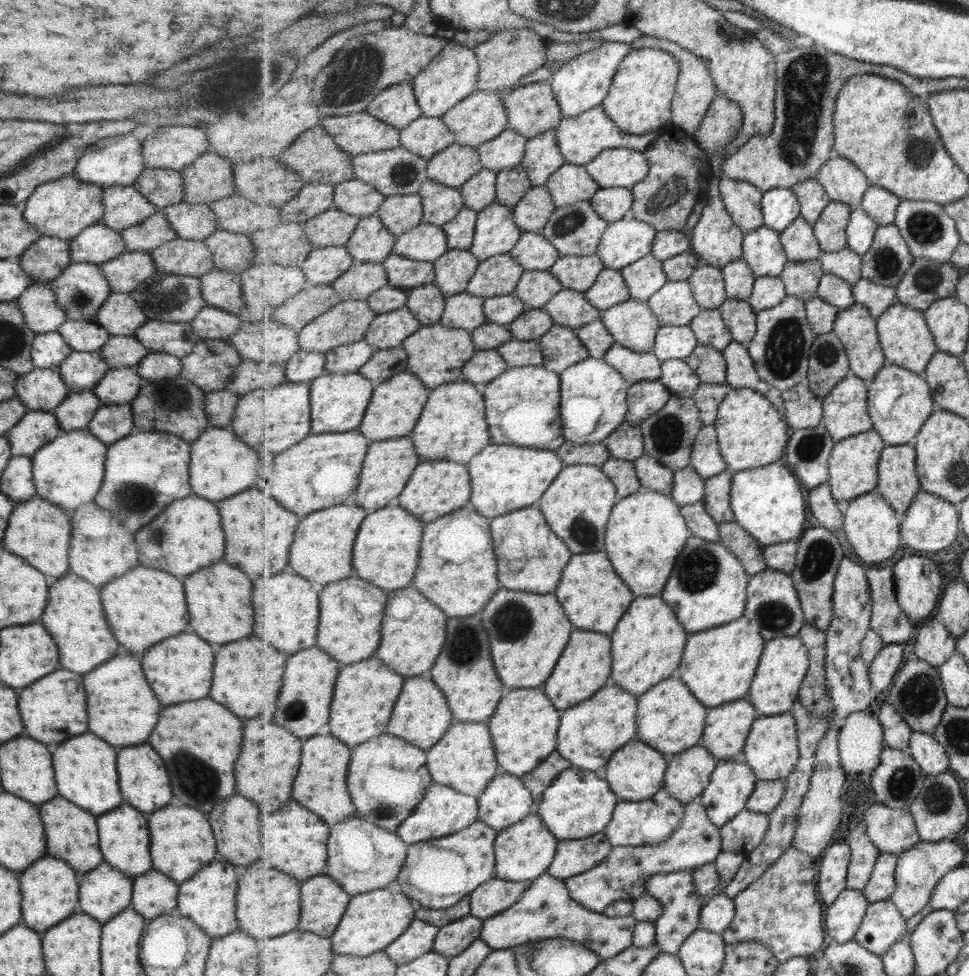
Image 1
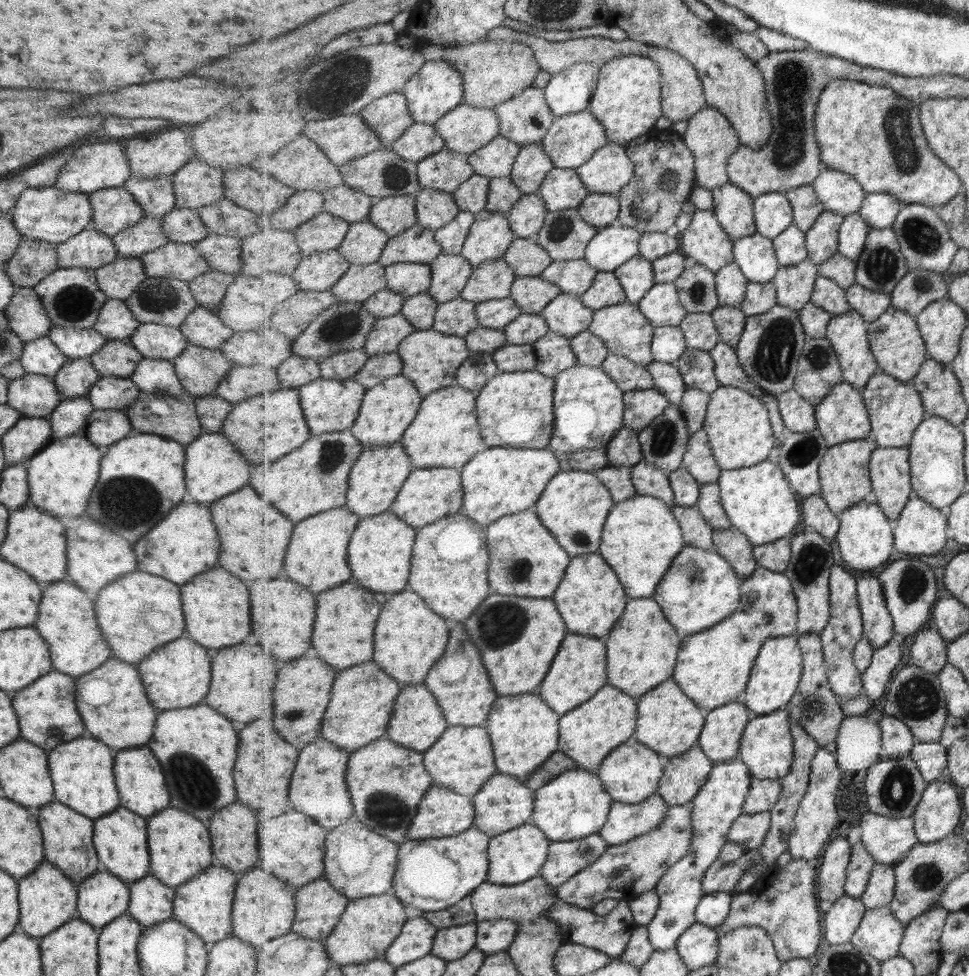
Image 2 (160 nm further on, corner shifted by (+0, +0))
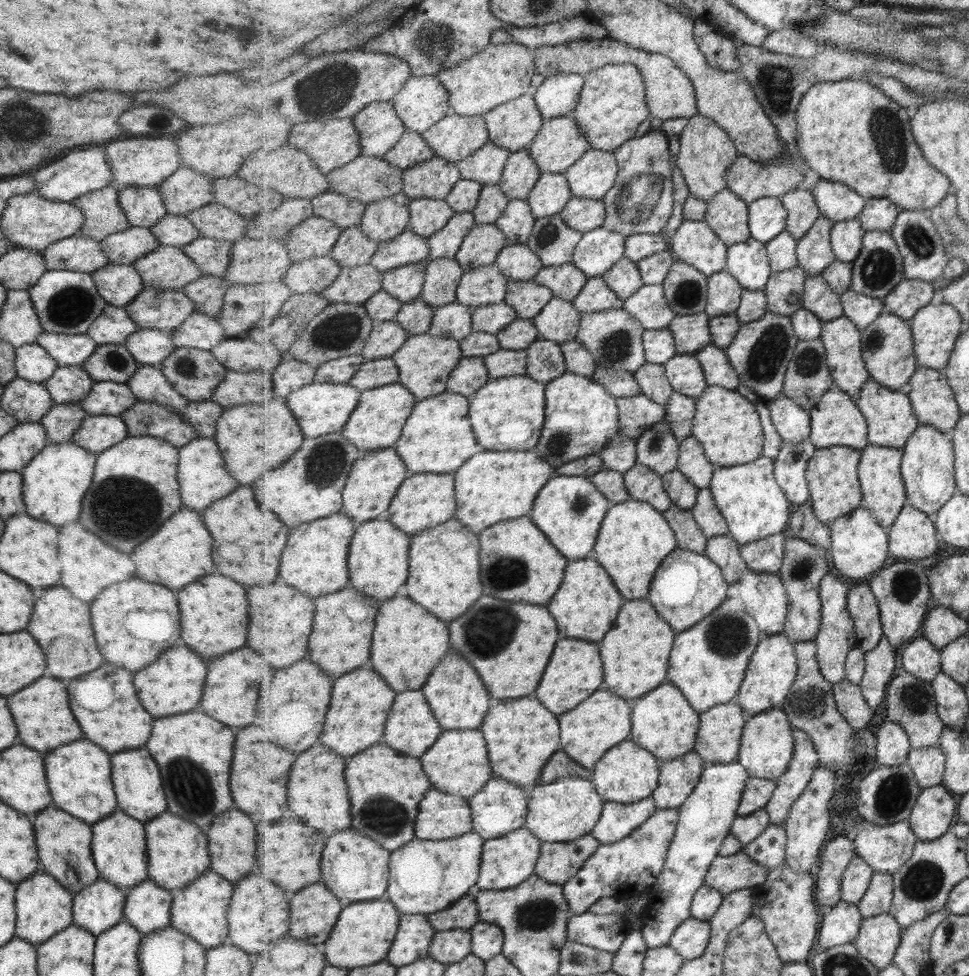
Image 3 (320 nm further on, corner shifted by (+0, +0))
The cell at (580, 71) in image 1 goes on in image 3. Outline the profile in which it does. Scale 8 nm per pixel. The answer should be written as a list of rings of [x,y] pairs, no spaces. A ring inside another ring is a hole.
[[[556,73],[555,76],[547,77],[532,91],[543,119],[574,113],[575,108],[579,106],[583,86],[586,86],[586,78],[581,74]]]

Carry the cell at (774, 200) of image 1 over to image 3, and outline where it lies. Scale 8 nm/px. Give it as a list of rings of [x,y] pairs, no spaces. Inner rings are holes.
[[[765,197],[750,205],[750,230],[752,237],[768,243],[787,228],[788,210],[780,197]]]

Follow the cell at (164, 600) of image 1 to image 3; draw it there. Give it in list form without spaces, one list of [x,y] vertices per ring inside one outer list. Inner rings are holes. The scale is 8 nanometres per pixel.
[[[135,576],[133,580],[119,582],[105,588],[91,602],[89,610],[91,610],[94,639],[101,657],[105,662],[115,664],[117,668],[125,668],[127,672],[137,672],[143,666],[151,664],[163,650],[167,650],[179,638],[179,614],[177,614],[177,602],[173,594],[163,586],[143,582],[141,578],[137,580]],[[133,612],[135,614],[139,612],[139,616],[143,614],[145,618],[149,618],[149,622],[147,620],[133,622],[133,618],[129,620]]]

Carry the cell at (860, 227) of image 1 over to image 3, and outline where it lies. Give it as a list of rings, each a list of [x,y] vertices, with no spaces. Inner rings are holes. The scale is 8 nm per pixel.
[[[859,218],[839,221],[831,231],[832,249],[837,259],[854,262],[862,253],[867,231]]]

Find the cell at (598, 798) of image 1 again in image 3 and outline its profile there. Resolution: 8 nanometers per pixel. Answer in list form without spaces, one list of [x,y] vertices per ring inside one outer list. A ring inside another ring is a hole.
[[[567,776],[551,784],[537,784],[530,796],[530,812],[526,827],[542,842],[569,842],[591,835],[602,817],[607,800],[598,793],[590,779],[581,776]]]

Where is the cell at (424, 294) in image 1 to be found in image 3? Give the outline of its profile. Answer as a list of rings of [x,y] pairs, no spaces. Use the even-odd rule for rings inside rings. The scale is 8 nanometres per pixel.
[[[419,298],[402,303],[402,309],[395,320],[411,335],[425,334],[431,329],[434,312],[435,308],[430,303]]]

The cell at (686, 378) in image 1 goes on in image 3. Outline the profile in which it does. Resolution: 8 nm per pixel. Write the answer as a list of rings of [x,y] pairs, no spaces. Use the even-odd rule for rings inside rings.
[[[647,362],[641,369],[636,370],[634,375],[642,387],[642,394],[653,398],[655,402],[666,405],[675,394],[664,365]]]

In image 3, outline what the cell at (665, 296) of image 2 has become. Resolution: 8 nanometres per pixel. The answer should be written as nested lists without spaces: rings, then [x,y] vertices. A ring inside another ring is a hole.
[[[643,285],[639,292],[624,300],[624,309],[632,312],[646,330],[658,330],[671,326],[676,312],[670,307],[665,286]]]

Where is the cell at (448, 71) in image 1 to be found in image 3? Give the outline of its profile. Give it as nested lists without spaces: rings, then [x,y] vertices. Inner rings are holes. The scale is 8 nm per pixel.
[[[427,75],[412,77],[392,100],[399,118],[406,124],[409,131],[424,133],[452,113],[450,91],[439,81],[439,76]]]

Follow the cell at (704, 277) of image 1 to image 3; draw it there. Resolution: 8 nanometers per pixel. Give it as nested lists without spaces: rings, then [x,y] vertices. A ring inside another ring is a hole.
[[[677,260],[663,281],[670,307],[677,315],[699,314],[706,310],[709,276],[698,267]]]

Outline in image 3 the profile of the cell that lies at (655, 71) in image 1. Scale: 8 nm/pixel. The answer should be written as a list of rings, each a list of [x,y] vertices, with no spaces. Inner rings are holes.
[[[608,65],[593,70],[586,76],[579,106],[569,116],[579,123],[592,148],[617,150],[625,141],[637,136],[638,128],[651,119],[647,100],[647,84],[639,67],[631,65]]]

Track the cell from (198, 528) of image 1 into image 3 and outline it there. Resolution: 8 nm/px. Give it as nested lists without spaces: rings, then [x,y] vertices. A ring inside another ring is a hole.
[[[181,507],[159,530],[153,538],[135,546],[131,552],[131,560],[135,562],[135,577],[145,582],[155,582],[167,586],[169,590],[179,590],[185,584],[195,582],[199,576],[213,574],[211,562],[211,538],[192,510]]]

